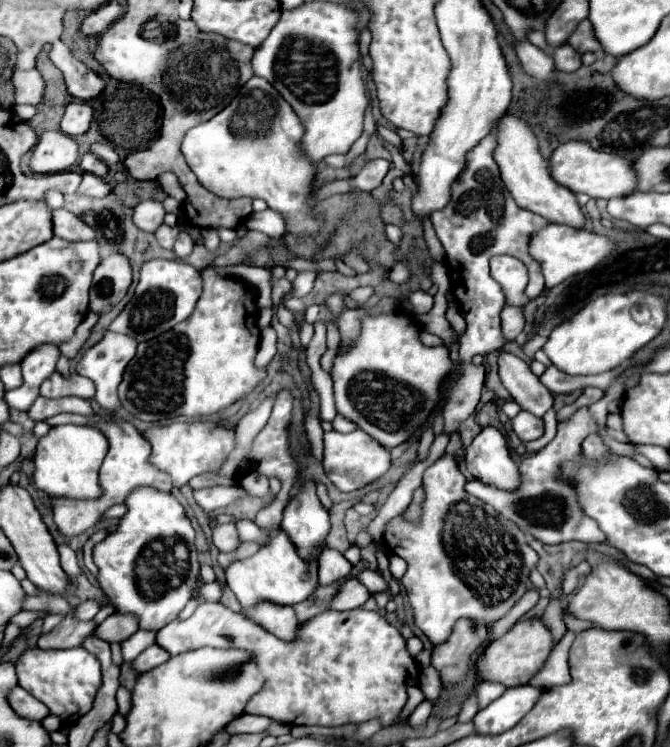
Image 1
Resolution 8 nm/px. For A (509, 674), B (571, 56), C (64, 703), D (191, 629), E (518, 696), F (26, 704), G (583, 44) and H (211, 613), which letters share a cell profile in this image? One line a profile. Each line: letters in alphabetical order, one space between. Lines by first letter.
A
B
C
D H
E
F
G

